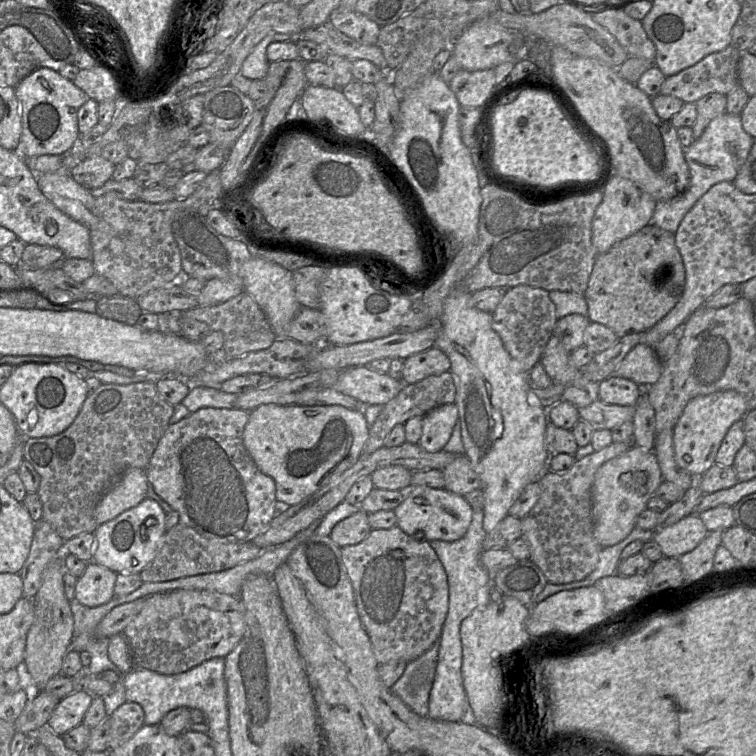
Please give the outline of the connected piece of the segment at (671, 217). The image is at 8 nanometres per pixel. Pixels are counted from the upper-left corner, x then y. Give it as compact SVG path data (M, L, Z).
M725 112L714 118L702 135L688 148L684 148L690 176L687 189L671 200L657 201L650 223L675 234L687 212L713 185L722 181L733 182L753 143L754 138L743 129L741 115Z

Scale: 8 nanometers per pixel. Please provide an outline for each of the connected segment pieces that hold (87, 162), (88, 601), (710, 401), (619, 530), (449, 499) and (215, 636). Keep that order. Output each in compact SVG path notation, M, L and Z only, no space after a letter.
M99 154L85 158L71 169L70 175L81 186L98 192L112 178L114 168L115 164Z
M94 561L88 562L83 574L77 578L74 600L88 607L109 602L115 596L116 577L115 571Z
M734 390L692 398L673 429L674 452L679 466L693 477L701 477L715 463L716 454L729 428L746 414L746 400Z
M632 446L625 453L605 462L595 473L592 485L594 536L602 548L623 541L637 524L638 516L647 509L649 499L663 481L653 451Z
M415 486L408 489L403 502L393 511L397 518L397 526L407 535L413 536L422 532L425 541L441 540L455 542L467 532L471 521L473 509L463 496L449 492L445 488L430 488L428 486Z
M177 589L145 598L144 605L124 628L134 668L164 675L186 672L211 658L225 658L245 630L244 606L238 596Z

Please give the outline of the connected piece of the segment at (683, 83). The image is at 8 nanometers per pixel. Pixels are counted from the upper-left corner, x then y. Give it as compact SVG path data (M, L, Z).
M730 45L722 51L711 53L695 65L675 75L666 77L661 86L660 94L674 96L684 103L696 103L709 93L727 95L735 87L739 86L738 62L740 57L741 52Z

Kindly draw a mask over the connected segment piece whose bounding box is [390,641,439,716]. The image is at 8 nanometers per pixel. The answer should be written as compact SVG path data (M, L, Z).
M439 642L424 654L407 663L403 675L393 685L392 692L420 716L427 716L429 695L437 668Z

